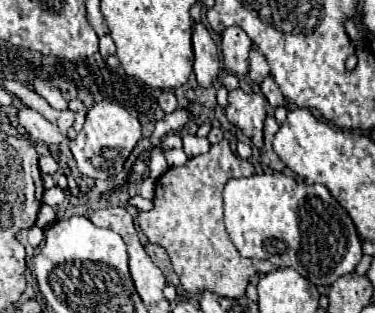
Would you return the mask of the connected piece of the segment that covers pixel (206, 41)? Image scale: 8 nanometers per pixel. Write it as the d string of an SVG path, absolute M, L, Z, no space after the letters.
M202 23L194 25L192 33L192 45L194 45L194 75L200 87L210 87L220 73L220 63L218 63L218 47L212 41L208 29Z

